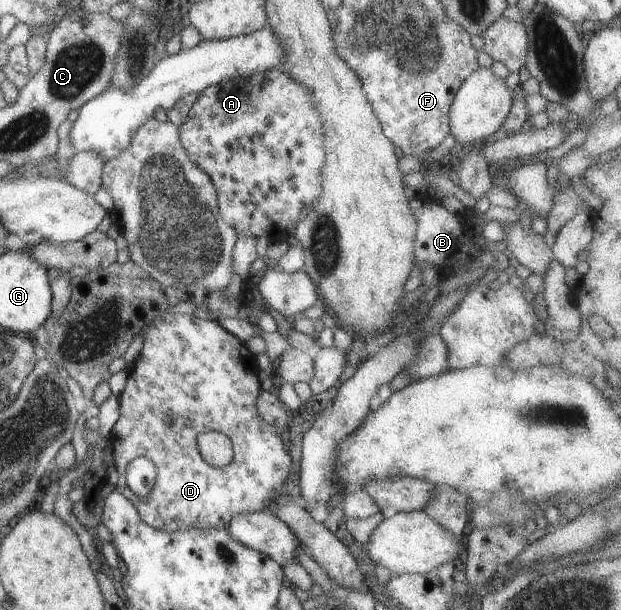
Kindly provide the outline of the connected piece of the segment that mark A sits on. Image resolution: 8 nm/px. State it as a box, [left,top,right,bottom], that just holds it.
[178,67,325,238]

